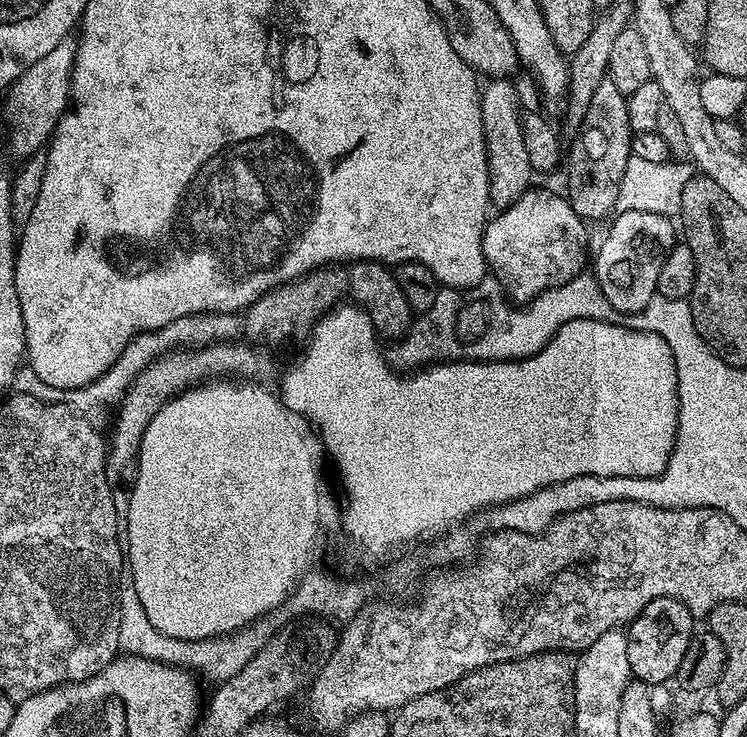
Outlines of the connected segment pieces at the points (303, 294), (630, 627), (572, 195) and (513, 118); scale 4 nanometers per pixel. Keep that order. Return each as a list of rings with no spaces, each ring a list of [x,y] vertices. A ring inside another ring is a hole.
[[[325,266],[278,286],[254,301],[243,313],[244,336],[253,345],[288,344],[295,336],[307,337],[320,317],[341,303],[348,292],[348,274],[343,267]]]
[[[654,598],[627,625],[628,645],[626,654],[630,658],[633,677],[642,683],[655,686],[667,685],[682,666],[686,646],[690,646],[694,635],[694,617],[682,602],[674,598]]]
[[[604,79],[590,98],[590,110],[586,110],[584,120],[575,133],[572,153],[567,153],[568,192],[566,199],[585,222],[611,217],[616,207],[622,174],[626,174],[626,162],[632,154],[633,130],[628,121],[628,102],[614,86],[612,80]]]
[[[488,78],[480,89],[482,130],[488,147],[488,173],[490,174],[490,204],[493,209],[510,207],[534,184],[534,173],[530,166],[530,153],[526,150],[524,122],[520,96],[513,81],[508,78]]]

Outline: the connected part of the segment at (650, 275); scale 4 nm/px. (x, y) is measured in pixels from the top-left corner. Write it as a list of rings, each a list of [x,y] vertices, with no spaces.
[[[630,210],[619,213],[611,221],[612,229],[605,234],[596,256],[594,275],[599,281],[600,293],[613,313],[643,313],[652,297],[657,295],[658,270],[662,270],[662,262],[678,243],[677,225],[668,220],[671,219],[667,215],[658,212]]]

